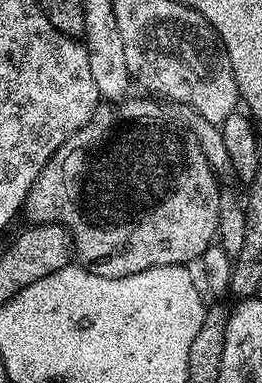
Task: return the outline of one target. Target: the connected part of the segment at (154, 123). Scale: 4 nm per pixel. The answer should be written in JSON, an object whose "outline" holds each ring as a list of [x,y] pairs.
{"outline":[[[128,97],[114,107],[115,114],[100,113],[73,132],[53,152],[27,193],[26,221],[55,222],[65,227],[75,241],[78,265],[97,276],[124,278],[158,266],[191,264],[194,258],[202,259],[217,238],[220,179],[209,168],[209,160],[205,160],[205,152],[190,129],[174,122],[158,101],[143,98]]]}

